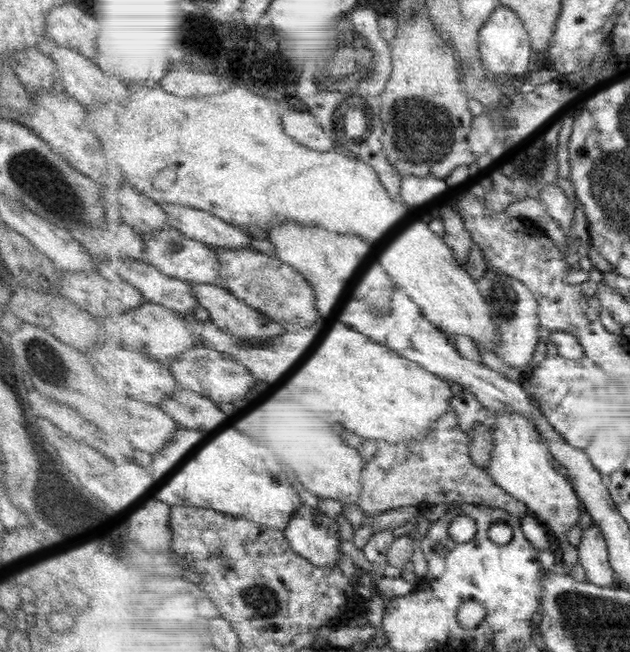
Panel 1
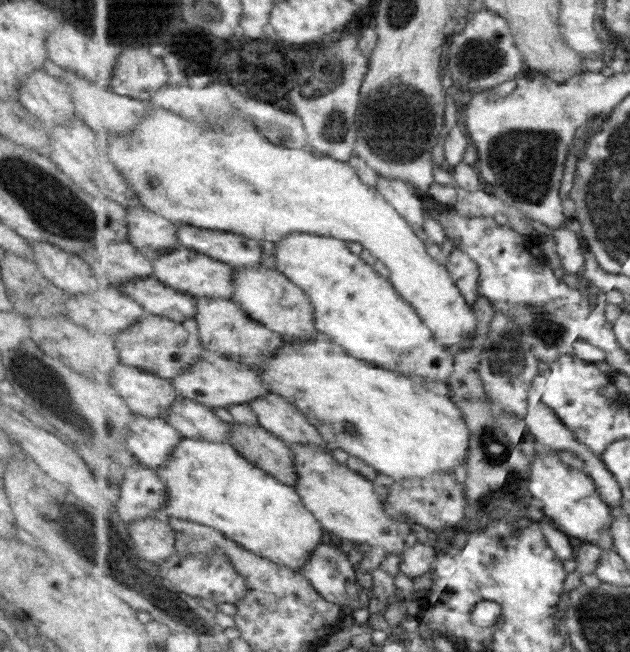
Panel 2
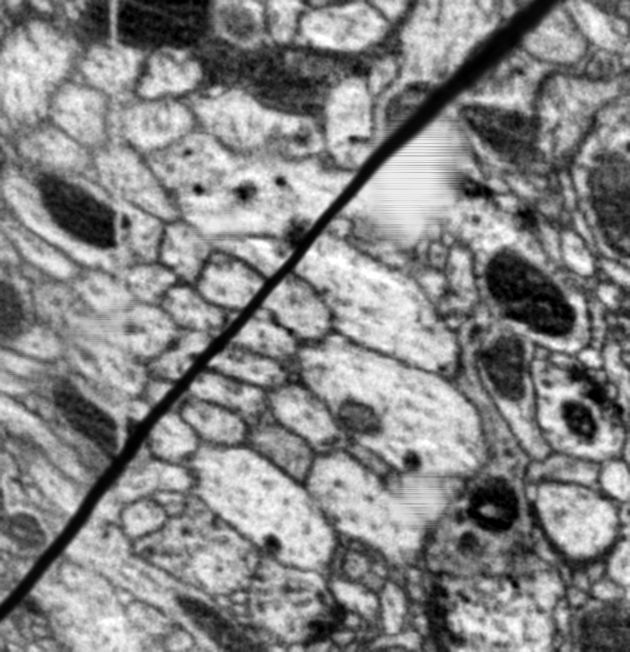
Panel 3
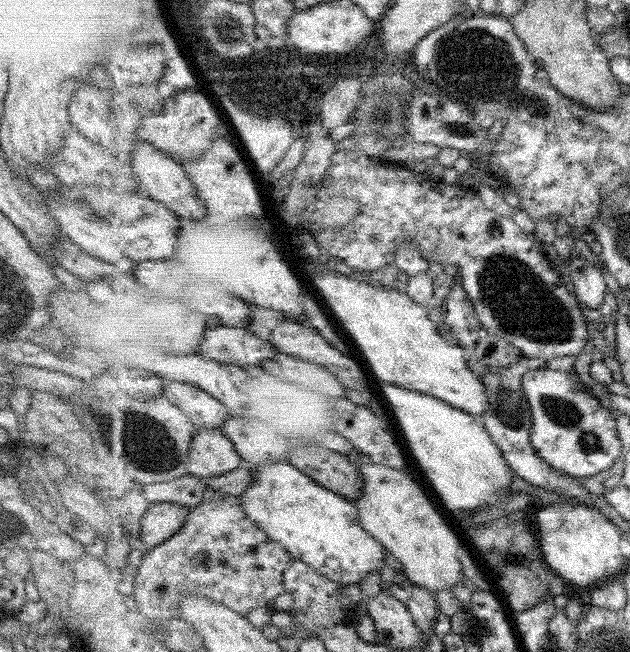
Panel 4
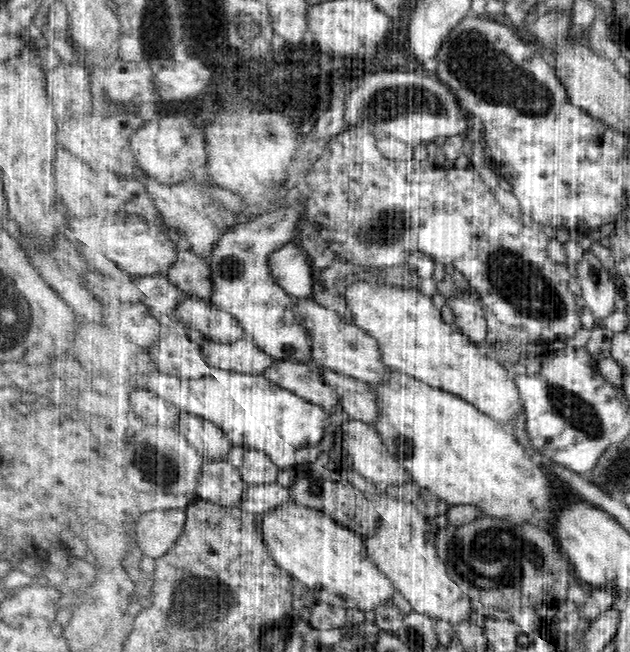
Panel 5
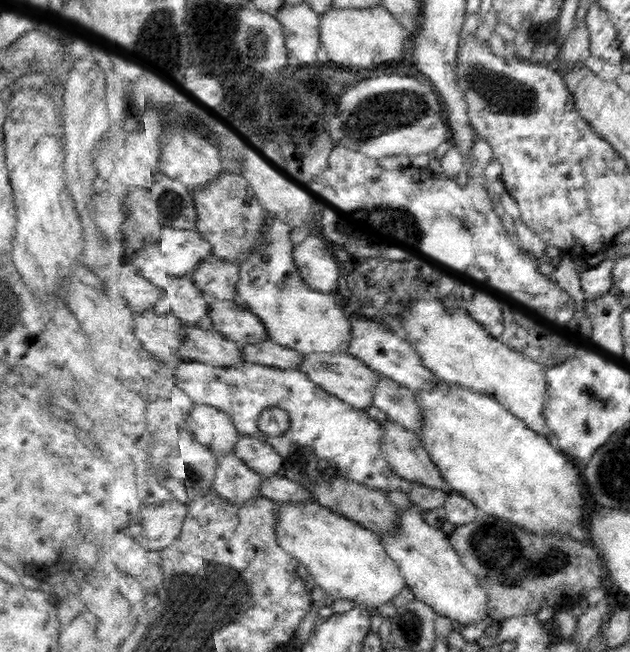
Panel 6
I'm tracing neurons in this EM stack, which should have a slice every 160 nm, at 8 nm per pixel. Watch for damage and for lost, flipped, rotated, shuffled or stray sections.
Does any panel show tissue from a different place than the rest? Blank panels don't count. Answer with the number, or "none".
none

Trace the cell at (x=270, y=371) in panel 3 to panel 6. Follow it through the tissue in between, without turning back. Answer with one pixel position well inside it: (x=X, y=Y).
(x=343, y=375)

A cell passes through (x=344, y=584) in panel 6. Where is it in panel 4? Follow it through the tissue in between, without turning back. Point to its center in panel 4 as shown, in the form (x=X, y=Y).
(x=318, y=527)

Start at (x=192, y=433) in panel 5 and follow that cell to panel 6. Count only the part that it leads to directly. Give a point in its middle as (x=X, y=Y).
(x=216, y=430)

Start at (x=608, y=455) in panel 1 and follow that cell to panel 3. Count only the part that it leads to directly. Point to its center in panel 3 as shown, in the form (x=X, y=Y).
(x=617, y=480)

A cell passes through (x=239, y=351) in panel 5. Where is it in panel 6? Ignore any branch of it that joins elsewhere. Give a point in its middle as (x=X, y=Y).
(x=267, y=353)

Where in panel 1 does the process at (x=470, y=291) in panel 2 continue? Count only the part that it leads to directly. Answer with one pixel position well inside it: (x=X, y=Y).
(x=458, y=238)

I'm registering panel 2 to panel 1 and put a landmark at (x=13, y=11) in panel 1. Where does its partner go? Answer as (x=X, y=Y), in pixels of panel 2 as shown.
(x=4, y=16)

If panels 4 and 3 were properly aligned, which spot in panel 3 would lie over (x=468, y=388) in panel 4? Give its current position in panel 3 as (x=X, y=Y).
(x=470, y=371)

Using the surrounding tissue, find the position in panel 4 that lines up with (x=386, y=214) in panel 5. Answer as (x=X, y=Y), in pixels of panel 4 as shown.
(x=380, y=227)

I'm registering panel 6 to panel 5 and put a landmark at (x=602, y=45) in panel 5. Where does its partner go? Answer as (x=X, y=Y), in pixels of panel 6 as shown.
(x=602, y=53)

